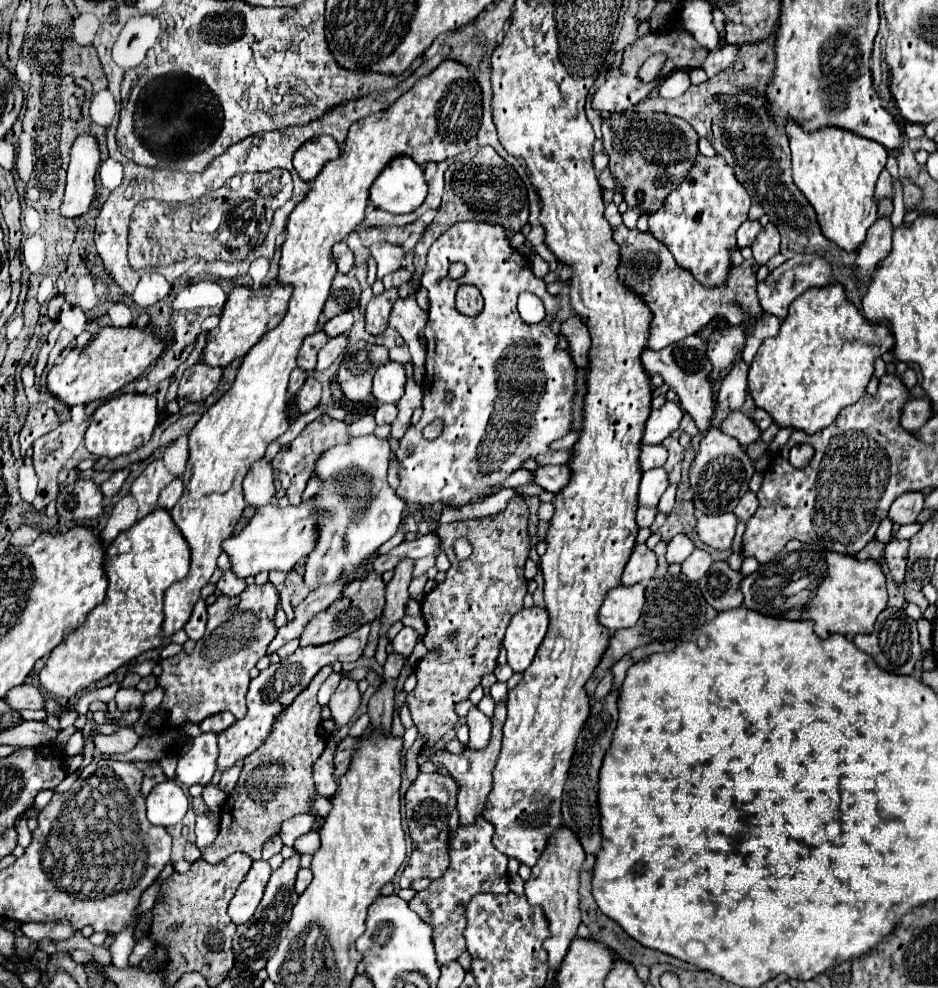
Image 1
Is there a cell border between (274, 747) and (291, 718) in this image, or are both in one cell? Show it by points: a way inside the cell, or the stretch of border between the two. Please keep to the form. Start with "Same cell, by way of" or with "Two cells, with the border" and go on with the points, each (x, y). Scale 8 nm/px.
Same cell, by way of (278, 732)

